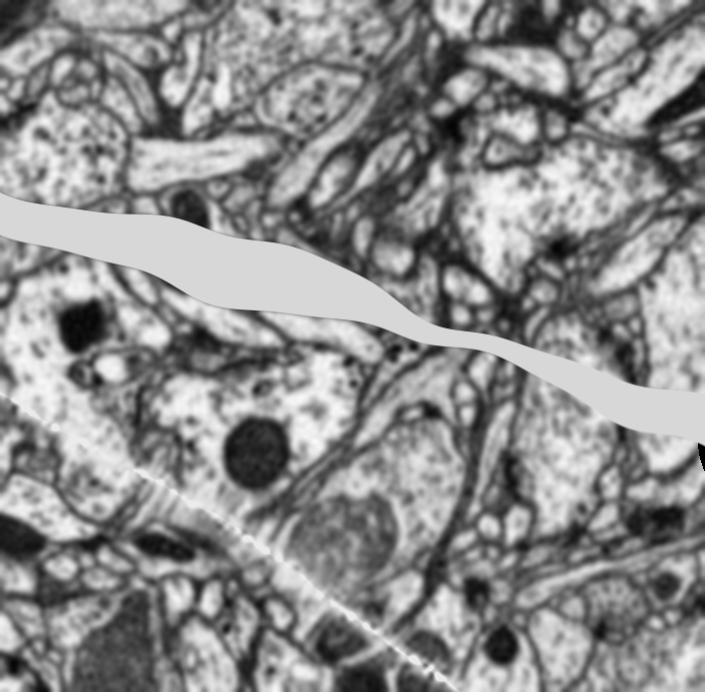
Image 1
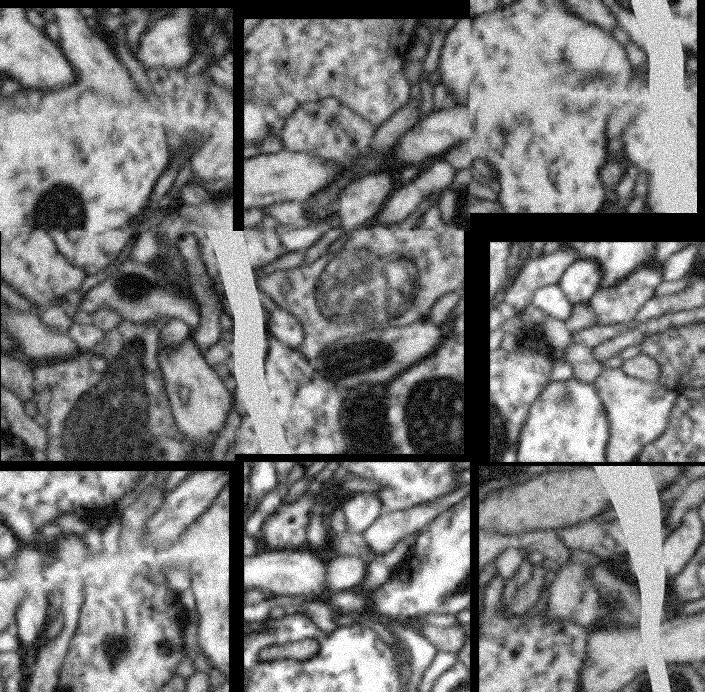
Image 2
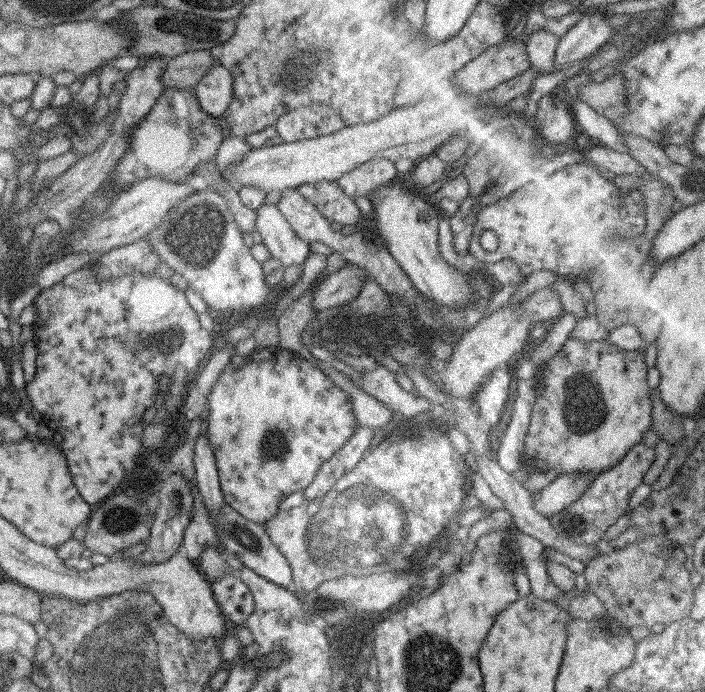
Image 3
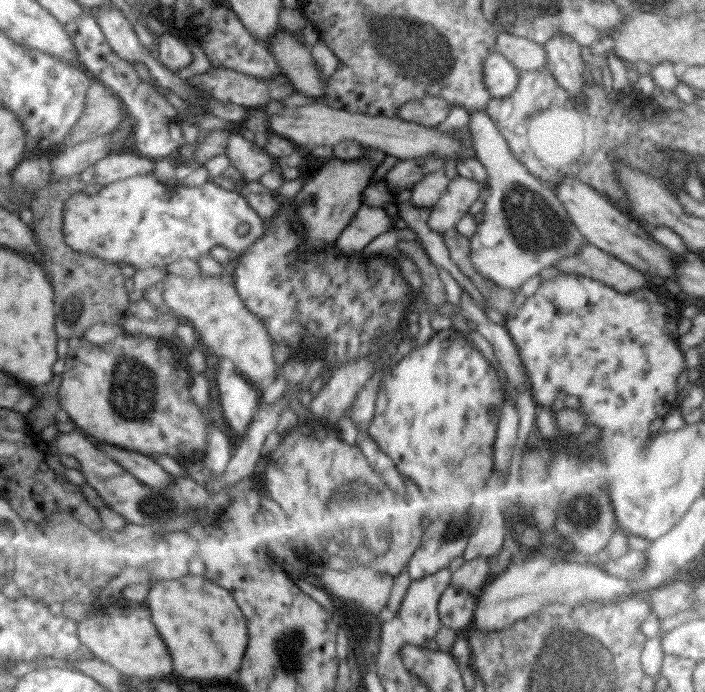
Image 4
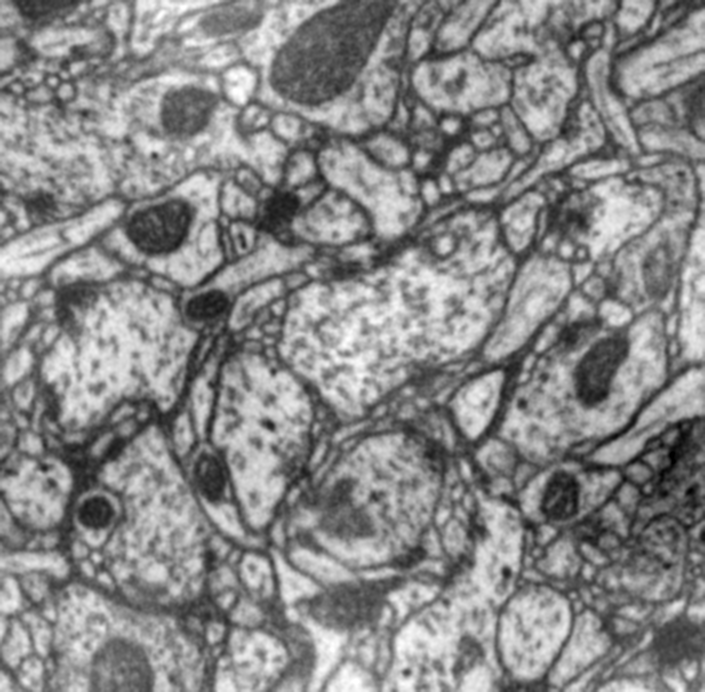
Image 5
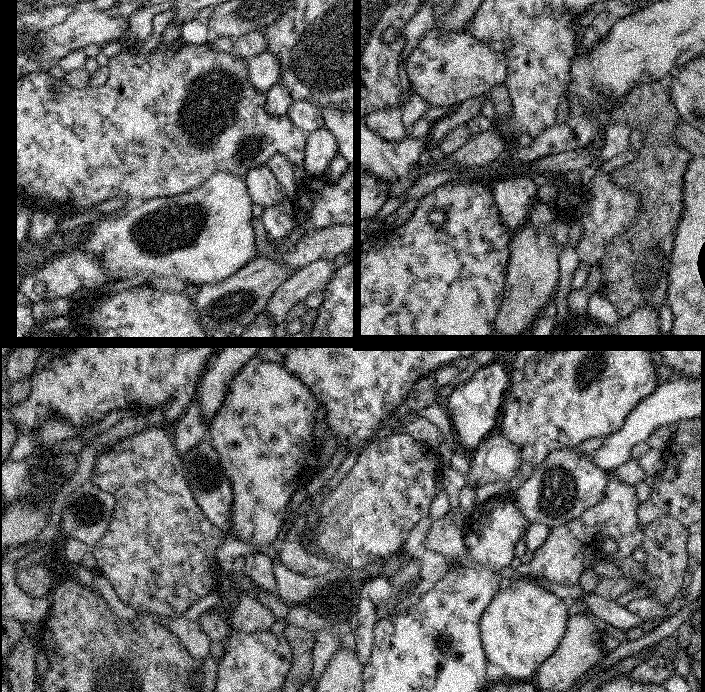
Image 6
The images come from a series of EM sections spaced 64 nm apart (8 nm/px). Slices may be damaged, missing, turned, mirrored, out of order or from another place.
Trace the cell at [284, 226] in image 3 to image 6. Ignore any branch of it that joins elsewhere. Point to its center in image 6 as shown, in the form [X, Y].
[263, 187]

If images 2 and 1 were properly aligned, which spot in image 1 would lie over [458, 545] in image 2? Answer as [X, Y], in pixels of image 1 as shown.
[686, 60]

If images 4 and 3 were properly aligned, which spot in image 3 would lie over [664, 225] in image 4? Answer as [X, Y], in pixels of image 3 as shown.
[50, 221]

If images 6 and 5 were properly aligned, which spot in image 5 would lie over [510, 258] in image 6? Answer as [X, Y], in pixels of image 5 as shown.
[520, 274]

